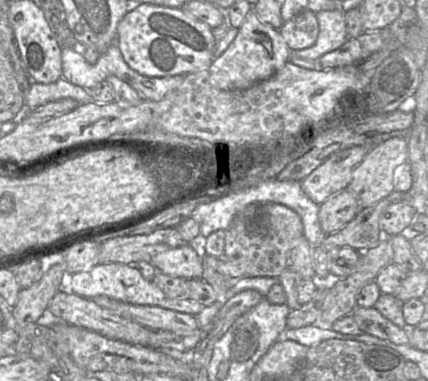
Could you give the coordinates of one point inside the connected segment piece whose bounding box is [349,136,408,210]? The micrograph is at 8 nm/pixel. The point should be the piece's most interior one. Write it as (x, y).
(372, 181)

